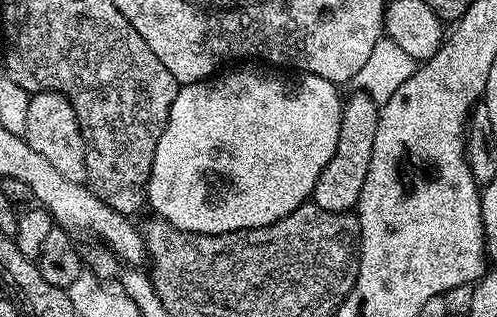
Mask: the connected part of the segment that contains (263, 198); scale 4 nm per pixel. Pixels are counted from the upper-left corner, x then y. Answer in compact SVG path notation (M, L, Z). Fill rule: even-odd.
M258 64L235 66L235 70L227 69L222 72L227 74L219 73L213 81L179 85L168 124L156 144L146 200L157 217L185 234L227 234L264 228L288 216L313 195L320 172L336 152L344 98L338 95L335 83L301 72L265 74Z

